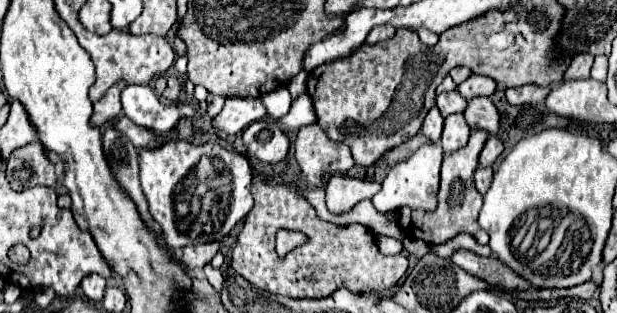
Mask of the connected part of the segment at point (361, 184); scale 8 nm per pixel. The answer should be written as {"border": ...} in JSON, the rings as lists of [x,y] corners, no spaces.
{"border":[[[333,174],[327,180],[327,208],[331,214],[347,214],[361,200],[373,198],[381,184]]]}

